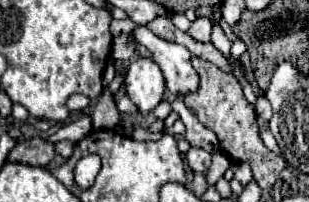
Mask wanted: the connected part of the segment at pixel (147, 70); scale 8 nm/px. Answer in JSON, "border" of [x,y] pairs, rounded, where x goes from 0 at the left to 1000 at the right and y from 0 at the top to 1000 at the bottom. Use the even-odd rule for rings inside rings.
{"border":[[[450,287],[405,356],[405,436],[443,545],[476,574],[528,495],[534,386],[489,287]]]}

